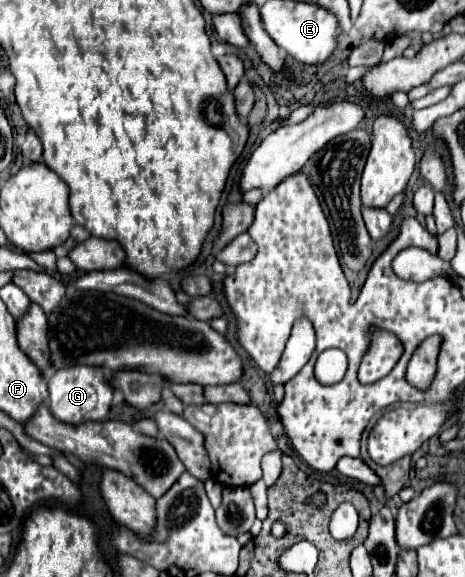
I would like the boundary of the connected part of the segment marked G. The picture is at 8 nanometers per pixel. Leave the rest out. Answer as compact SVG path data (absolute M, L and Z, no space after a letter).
M75 365L57 371L49 379L49 409L53 411L51 415L69 425L81 425L85 421L103 421L109 413L111 399L113 399L113 387L105 379L101 367Z

